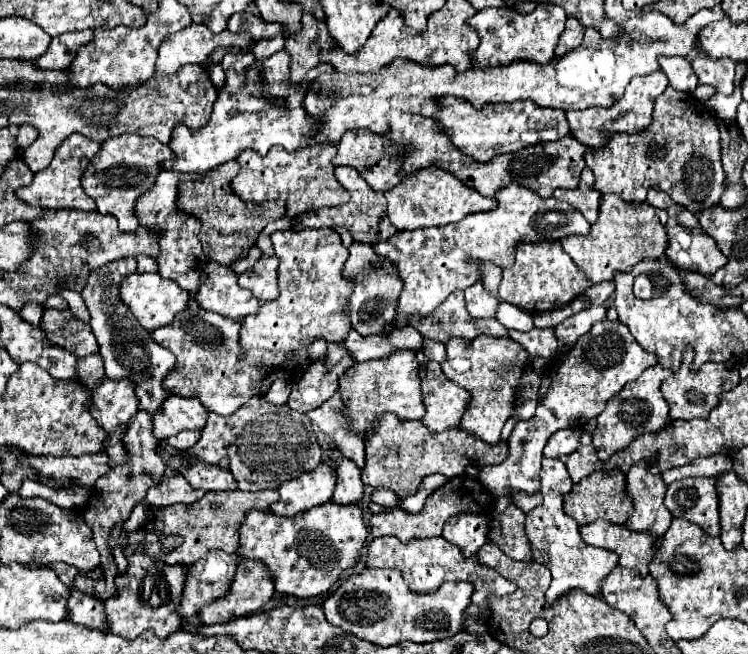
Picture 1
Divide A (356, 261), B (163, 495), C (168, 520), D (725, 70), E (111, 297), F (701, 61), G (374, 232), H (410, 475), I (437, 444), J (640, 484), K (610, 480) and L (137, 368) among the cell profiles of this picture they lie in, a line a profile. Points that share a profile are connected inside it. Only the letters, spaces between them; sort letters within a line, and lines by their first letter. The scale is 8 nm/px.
A
B
C
D F
E L
G
H I
J
K

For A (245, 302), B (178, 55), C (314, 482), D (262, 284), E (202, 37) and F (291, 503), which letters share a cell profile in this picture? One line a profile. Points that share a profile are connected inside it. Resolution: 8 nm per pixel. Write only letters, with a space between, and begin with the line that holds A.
A
B E
C F
D

